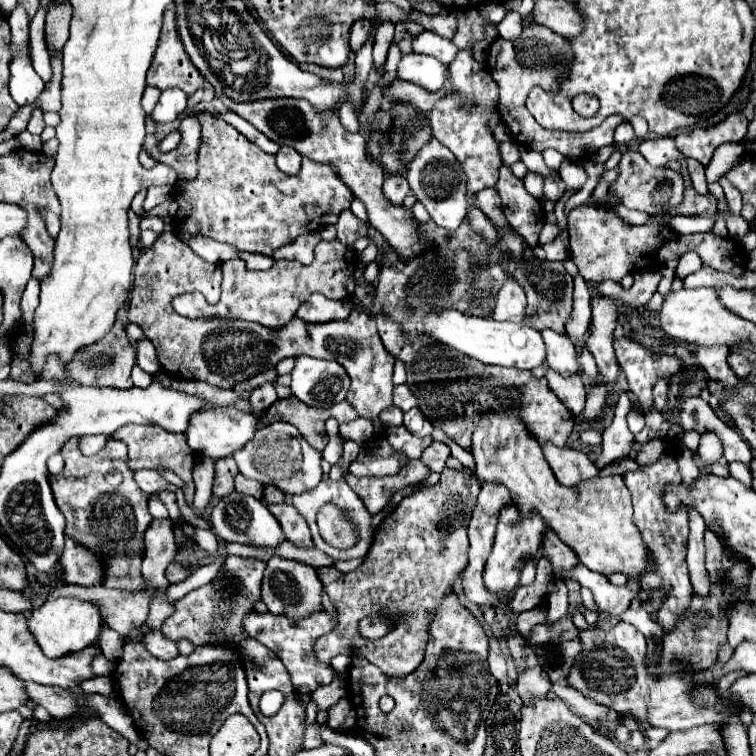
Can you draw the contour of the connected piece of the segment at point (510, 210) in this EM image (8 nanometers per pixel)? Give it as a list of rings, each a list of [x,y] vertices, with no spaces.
[[[501,166],[499,172],[501,174],[495,184],[495,190],[501,196],[503,212],[515,232],[523,236],[525,242],[533,248],[537,246],[539,232],[545,224],[545,210],[541,202],[525,190],[523,180],[519,180],[509,166]]]

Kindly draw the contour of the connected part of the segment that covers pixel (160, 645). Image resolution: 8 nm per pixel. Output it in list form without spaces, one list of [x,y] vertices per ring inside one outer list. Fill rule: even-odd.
[[[149,630],[143,638],[143,644],[145,644],[147,652],[159,660],[171,660],[175,654],[179,654],[177,644],[167,640],[159,630]]]

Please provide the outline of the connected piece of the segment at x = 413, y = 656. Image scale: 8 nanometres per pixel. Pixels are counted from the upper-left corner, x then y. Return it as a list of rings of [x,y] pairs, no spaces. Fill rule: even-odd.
[[[445,466],[441,472],[441,480],[435,486],[423,488],[423,490],[413,492],[411,496],[405,496],[401,500],[401,504],[395,506],[393,512],[385,516],[385,520],[375,530],[371,550],[367,552],[363,564],[357,570],[345,574],[333,566],[317,568],[317,576],[323,582],[333,606],[339,612],[337,628],[333,632],[321,636],[313,646],[317,660],[331,664],[331,660],[339,654],[363,656],[371,664],[375,664],[385,676],[407,676],[421,664],[425,646],[427,646],[427,630],[429,630],[431,616],[433,616],[439,600],[447,592],[451,592],[453,580],[467,566],[467,546],[469,546],[467,526],[469,526],[469,518],[471,518],[479,488],[481,488],[479,476],[473,470],[469,470],[467,466],[463,466],[461,470],[453,470],[453,468]],[[383,608],[389,608],[391,616],[397,618],[399,624],[395,626],[395,630],[391,630],[391,634],[387,634],[385,638],[379,638],[379,640],[361,638],[361,634],[357,630],[359,620],[365,616],[371,616]]]

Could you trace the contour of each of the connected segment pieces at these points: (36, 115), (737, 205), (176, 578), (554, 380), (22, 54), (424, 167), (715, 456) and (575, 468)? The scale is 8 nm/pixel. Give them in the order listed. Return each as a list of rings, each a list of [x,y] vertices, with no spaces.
[[[35,108],[35,110],[33,110],[33,114],[31,114],[31,120],[29,120],[27,130],[29,130],[31,134],[41,134],[41,132],[43,132],[43,128],[45,128],[45,122],[43,122],[43,112],[41,112],[39,108]]]
[[[719,178],[719,184],[723,186],[723,190],[725,190],[725,196],[727,196],[727,202],[729,202],[729,210],[731,210],[731,214],[741,214],[741,194],[739,194],[739,190],[737,188],[733,188],[725,178]]]
[[[173,562],[173,564],[169,564],[169,568],[167,568],[167,580],[169,582],[181,582],[181,580],[185,580],[187,578],[187,566],[183,566],[183,564],[177,564],[177,562]]]
[[[547,362],[543,364],[543,368],[545,368],[545,378],[549,382],[549,388],[577,416],[585,406],[585,382],[583,382],[583,376],[581,374],[561,376],[559,372],[551,370]]]
[[[15,8],[9,16],[11,26],[11,62],[9,91],[19,106],[27,106],[43,92],[45,82],[39,78],[29,55],[29,20],[23,8]]]
[[[431,136],[431,140],[407,164],[407,180],[413,194],[427,208],[427,212],[431,214],[437,226],[447,230],[459,228],[467,212],[467,202],[465,202],[467,176],[463,176],[463,170],[459,168],[455,156],[451,156],[451,150],[443,148],[443,144],[439,144],[439,140]]]
[[[701,434],[701,444],[697,448],[697,456],[705,464],[703,474],[711,474],[707,464],[715,464],[723,456],[723,448],[721,448],[721,444],[719,444],[715,434]]]
[[[543,442],[543,454],[549,462],[555,478],[561,480],[565,486],[575,486],[581,480],[593,478],[599,474],[599,468],[587,458],[585,452],[575,448],[559,448],[553,442]]]

